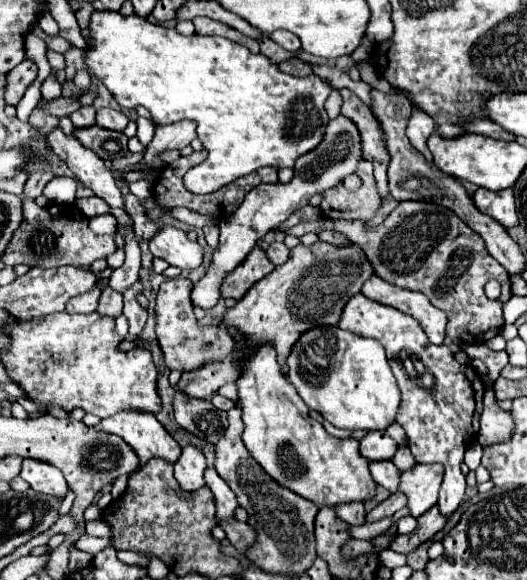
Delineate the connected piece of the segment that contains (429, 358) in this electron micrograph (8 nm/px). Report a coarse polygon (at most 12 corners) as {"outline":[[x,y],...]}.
{"outline":[[362,293],[338,327],[378,339],[402,391],[416,463],[446,467],[438,509],[462,503],[464,447],[484,397],[474,367],[414,317]]}

